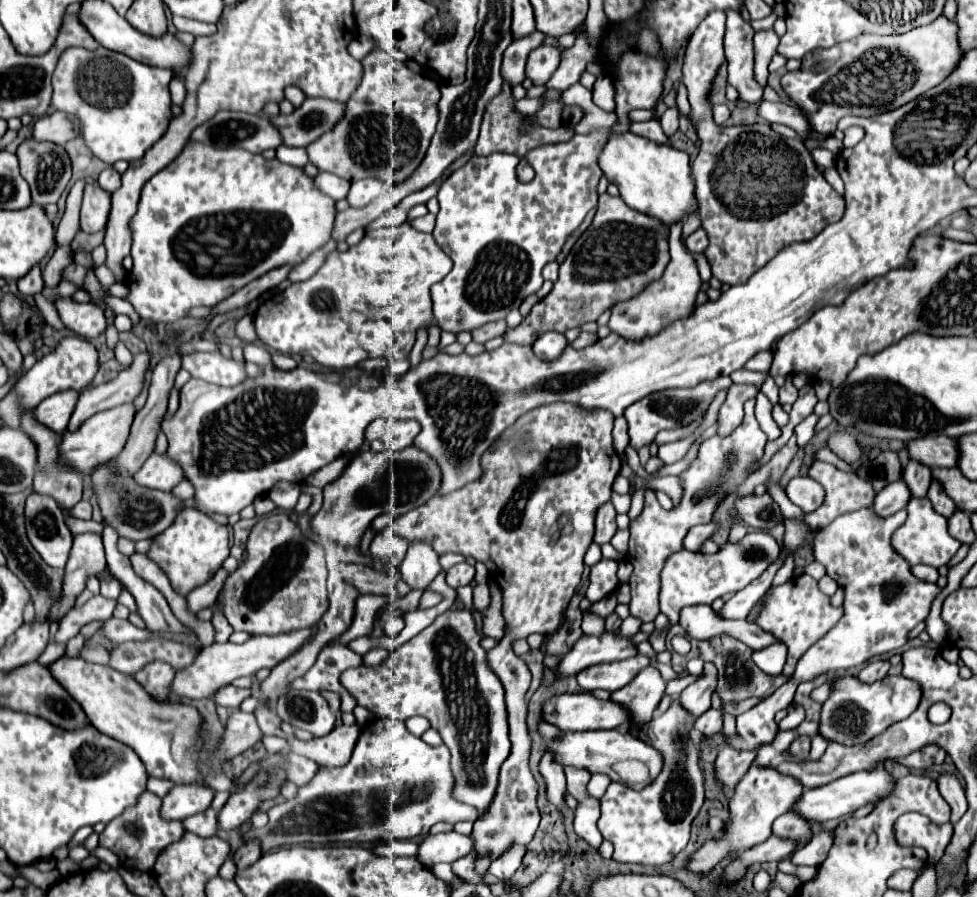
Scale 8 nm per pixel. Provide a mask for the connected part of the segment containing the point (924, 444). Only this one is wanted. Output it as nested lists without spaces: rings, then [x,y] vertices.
[[[948,436],[916,438],[912,442],[906,442],[906,450],[910,460],[916,460],[928,468],[952,468],[958,460],[956,440]]]

